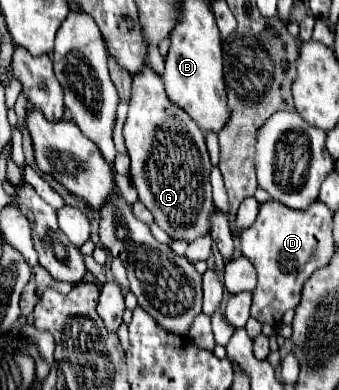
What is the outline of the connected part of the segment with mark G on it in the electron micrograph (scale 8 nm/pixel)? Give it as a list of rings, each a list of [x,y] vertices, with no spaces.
[[[151,64],[143,66],[139,74],[133,74],[129,114],[123,126],[123,138],[127,152],[131,156],[131,180],[139,192],[139,200],[151,210],[159,228],[163,228],[175,240],[189,240],[189,242],[199,238],[201,234],[207,234],[209,214],[213,210],[213,198],[209,184],[211,160],[205,146],[205,136],[199,130],[199,126],[195,126],[195,120],[181,106],[175,106],[167,98],[163,80],[159,74],[155,74],[155,70],[151,70]]]

